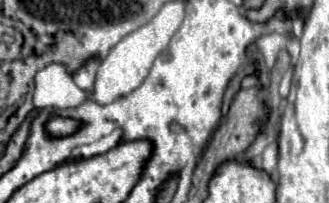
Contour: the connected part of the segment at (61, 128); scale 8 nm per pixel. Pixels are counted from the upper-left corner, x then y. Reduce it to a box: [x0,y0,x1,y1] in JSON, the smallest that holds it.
[46,115,82,137]

